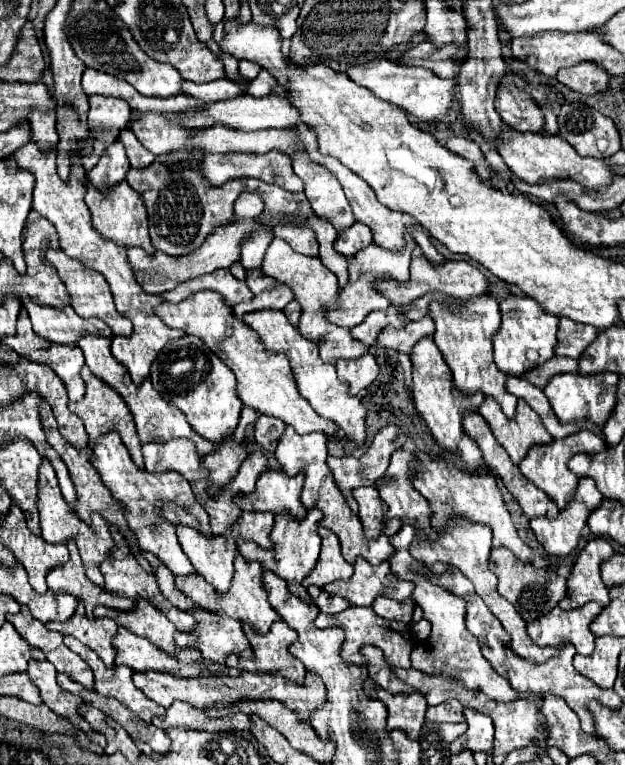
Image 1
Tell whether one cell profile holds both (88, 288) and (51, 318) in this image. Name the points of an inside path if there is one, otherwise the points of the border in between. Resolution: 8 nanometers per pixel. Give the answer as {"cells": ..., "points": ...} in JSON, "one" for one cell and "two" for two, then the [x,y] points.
{"cells":"two","points":[[70,304],[80,317],[84,319],[96,318],[99,319],[99,322],[106,324],[112,330],[113,336]]}

